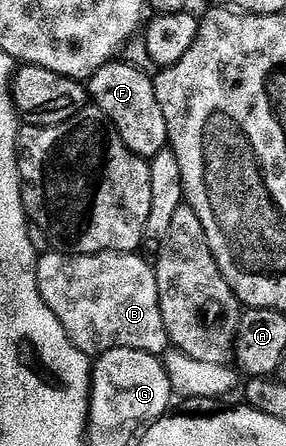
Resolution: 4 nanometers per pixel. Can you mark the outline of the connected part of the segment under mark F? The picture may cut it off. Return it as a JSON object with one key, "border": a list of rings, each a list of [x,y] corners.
{"border":[[[110,62],[105,64],[97,72],[93,73],[87,81],[87,91],[92,103],[97,103],[96,111],[104,116],[112,124],[113,129],[123,138],[125,145],[142,158],[158,156],[168,145],[169,131],[167,130],[167,118],[163,118],[163,110],[159,110],[159,98],[155,98],[155,86],[153,76],[150,73],[140,72],[133,64],[117,64]]]}

